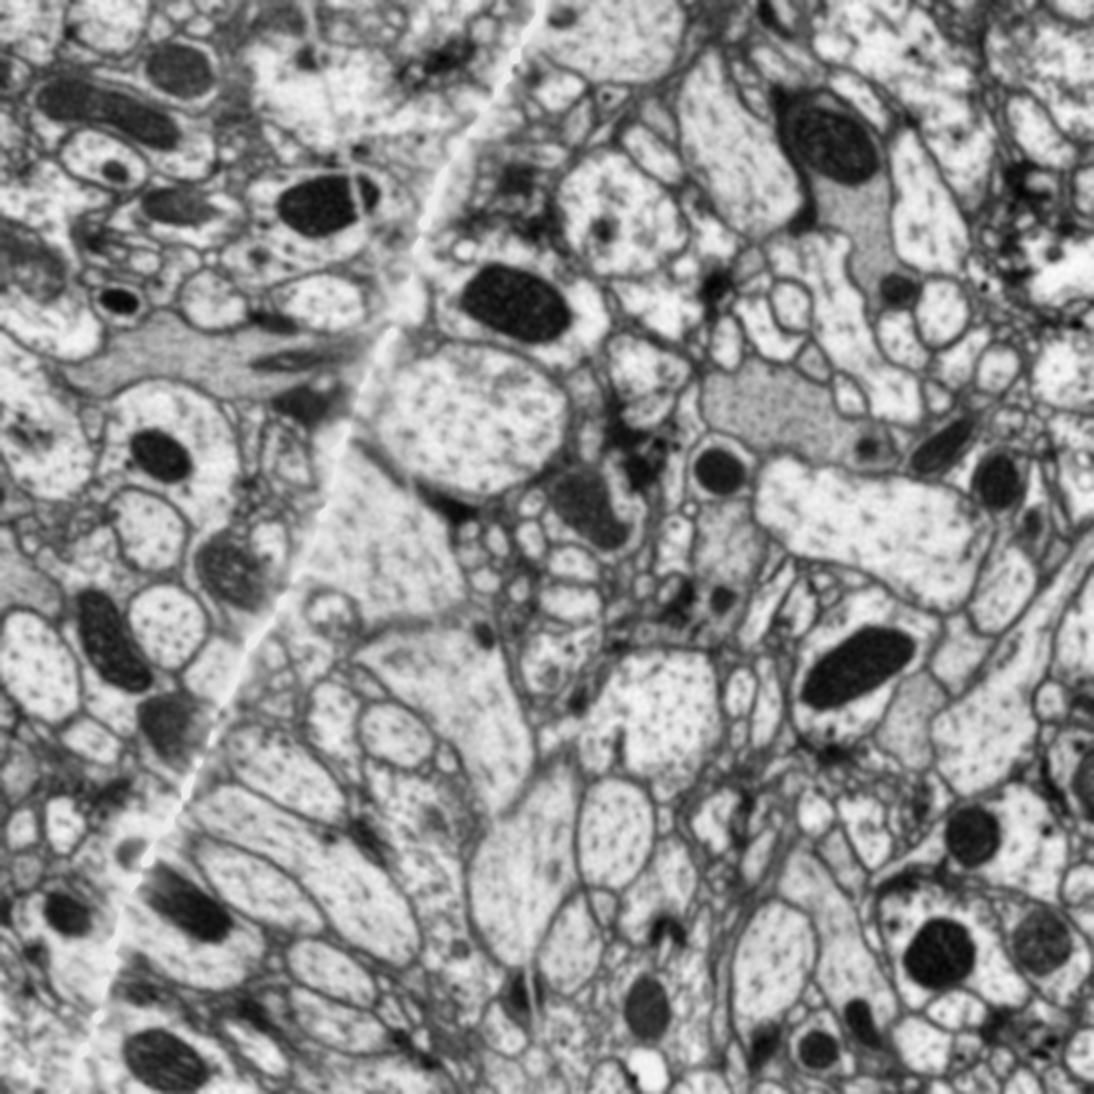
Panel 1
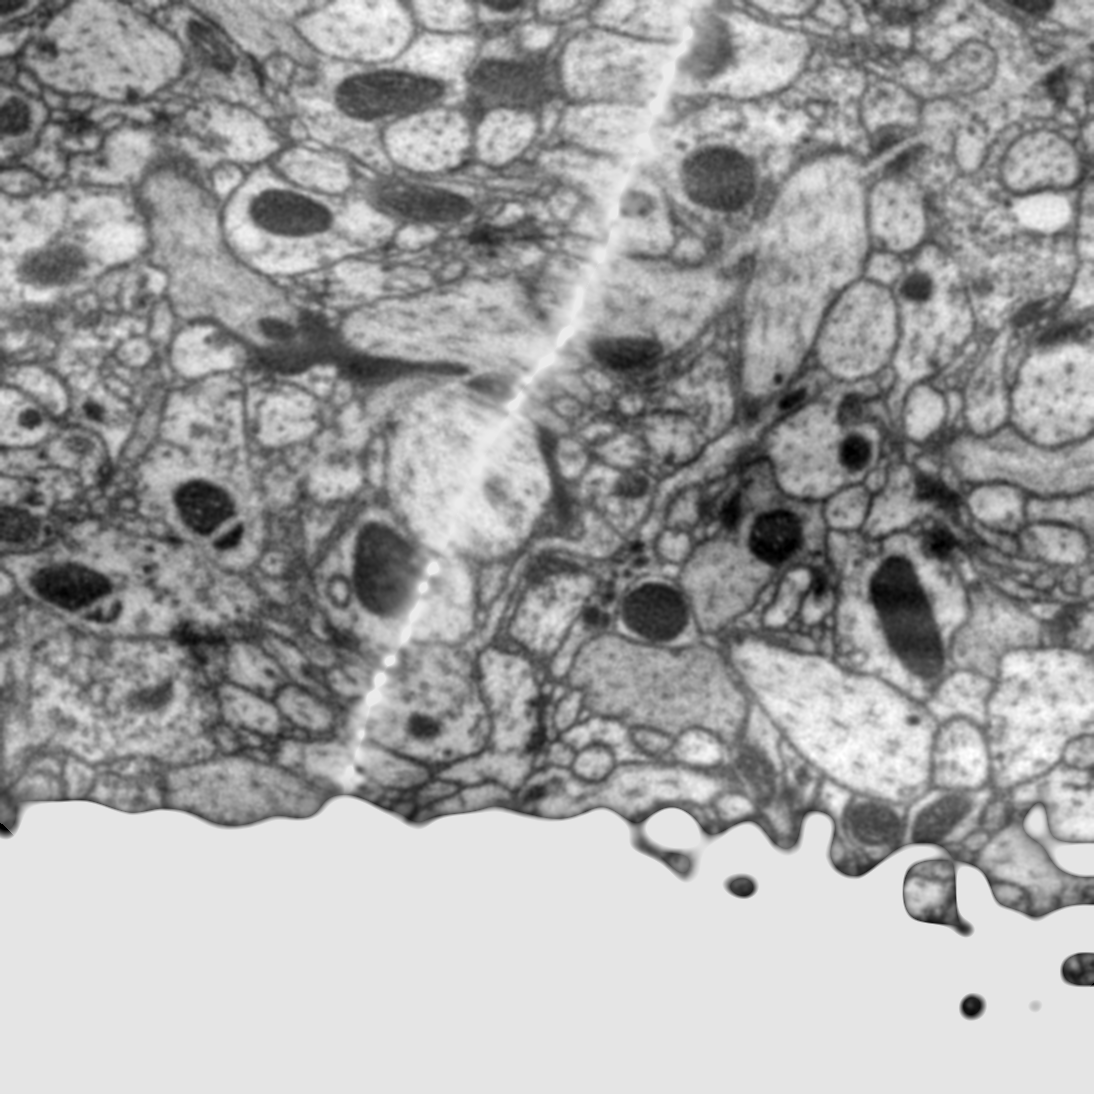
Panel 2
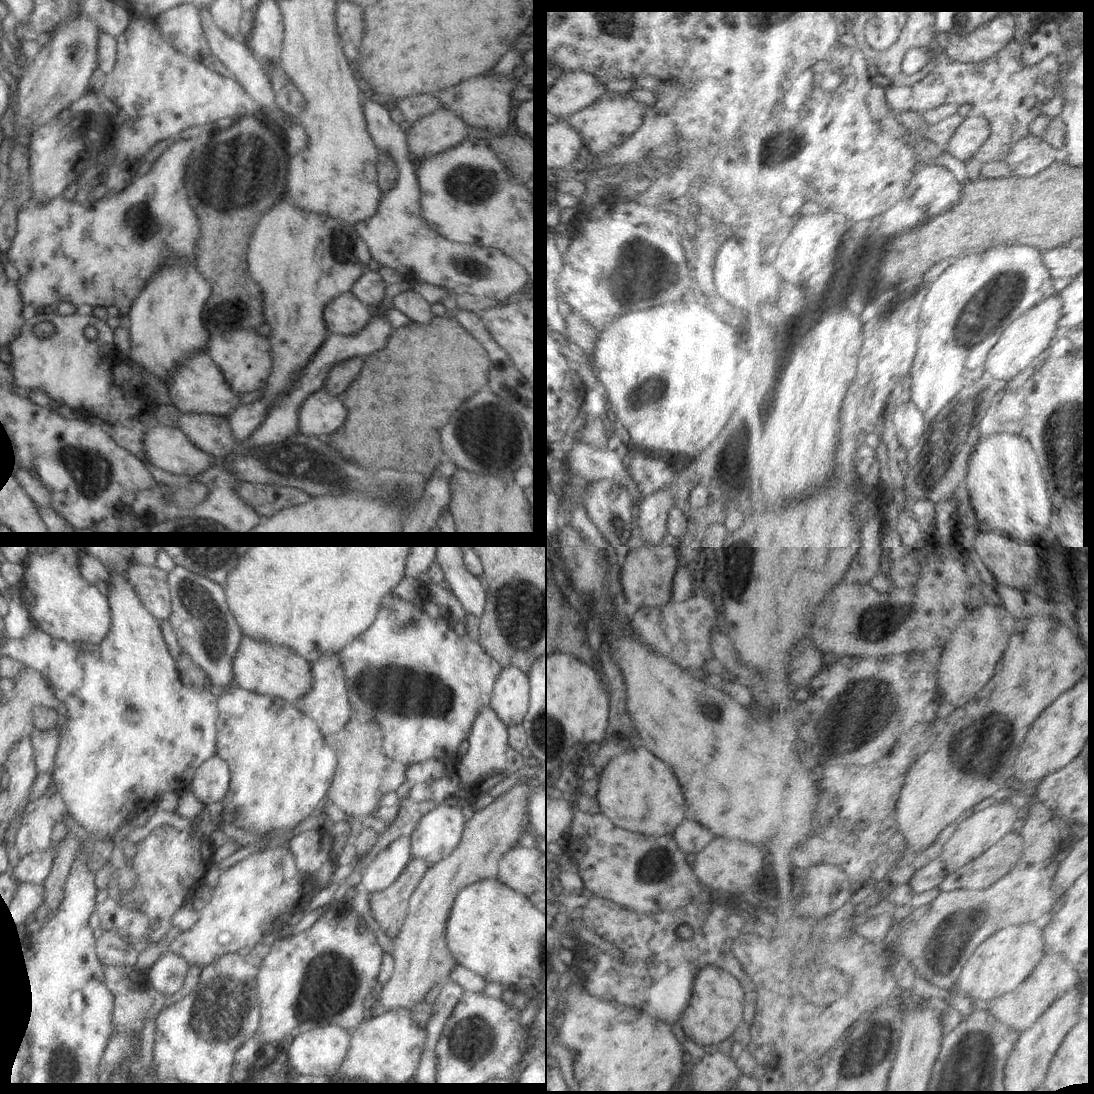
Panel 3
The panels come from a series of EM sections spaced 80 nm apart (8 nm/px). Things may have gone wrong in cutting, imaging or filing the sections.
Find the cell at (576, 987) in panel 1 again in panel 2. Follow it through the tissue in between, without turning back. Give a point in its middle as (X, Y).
(898, 218)

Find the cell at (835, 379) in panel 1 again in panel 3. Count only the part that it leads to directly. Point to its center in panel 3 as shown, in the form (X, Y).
(323, 413)

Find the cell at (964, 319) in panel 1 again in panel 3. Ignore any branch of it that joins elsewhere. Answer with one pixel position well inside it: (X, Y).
(196, 387)

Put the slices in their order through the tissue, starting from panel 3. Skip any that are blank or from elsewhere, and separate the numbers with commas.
3, 2, 1

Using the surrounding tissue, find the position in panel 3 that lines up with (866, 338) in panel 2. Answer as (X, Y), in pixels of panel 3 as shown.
(634, 800)

